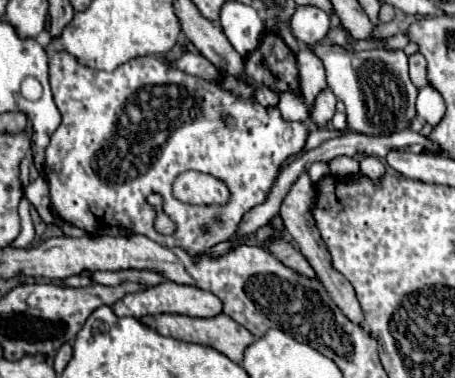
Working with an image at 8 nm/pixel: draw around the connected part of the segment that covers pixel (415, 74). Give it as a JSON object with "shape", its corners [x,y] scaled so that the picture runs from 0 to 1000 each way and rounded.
{"shape":[[[908,140],[899,151],[899,198],[903,198],[903,214],[912,220],[916,235],[943,225],[943,214],[938,214],[938,161],[925,140]]]}

